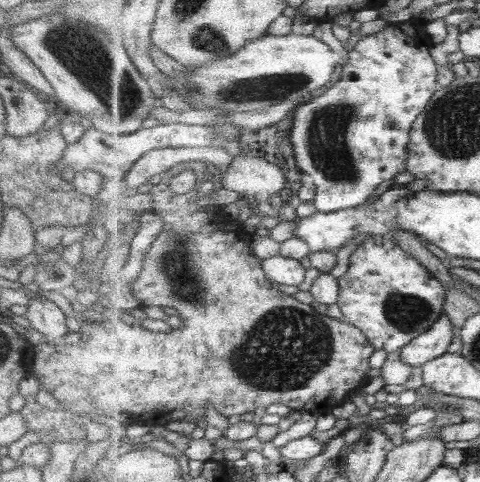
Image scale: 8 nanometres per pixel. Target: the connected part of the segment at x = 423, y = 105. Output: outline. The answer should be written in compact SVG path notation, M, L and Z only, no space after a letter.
M416 18L405 23L388 24L380 32L370 36L362 37L361 41L350 52L349 62L354 62L354 68L358 68L358 72L354 72L354 78L345 78L343 76L339 82L331 87L326 93L319 97L308 99L307 102L300 105L294 112L293 125L291 126L291 142L295 150L295 159L303 174L312 179L317 184L317 197L315 198L315 206L318 212L338 212L347 208L356 208L365 205L370 196L380 188L380 184L397 178L399 174L407 171L408 155L410 155L410 138L413 128L416 125L419 116L433 102L433 96L436 95L443 87L439 82L439 66L436 60L430 54L430 47L434 44L430 41L427 33L427 22L424 19Z

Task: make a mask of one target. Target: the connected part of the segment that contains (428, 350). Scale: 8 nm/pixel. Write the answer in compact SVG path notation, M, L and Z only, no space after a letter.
M446 312L428 332L414 339L401 352L403 359L412 366L422 368L423 364L444 356L457 338L457 326Z

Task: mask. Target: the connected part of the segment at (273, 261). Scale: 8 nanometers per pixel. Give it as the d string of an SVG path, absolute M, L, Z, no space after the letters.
M280 254L265 259L264 264L266 272L269 272L273 282L297 287L306 282L308 270L296 257L287 257Z

